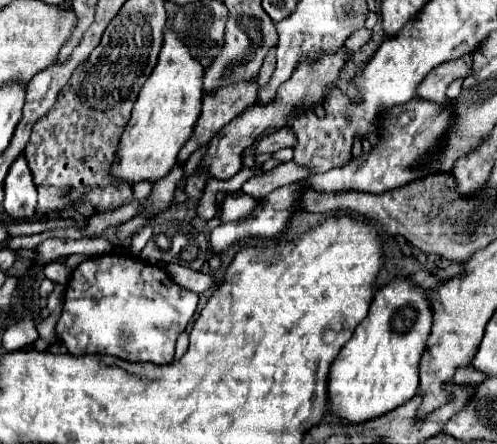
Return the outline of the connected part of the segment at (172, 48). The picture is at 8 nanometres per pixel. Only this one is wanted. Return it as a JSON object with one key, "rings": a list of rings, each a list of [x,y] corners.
{"rings":[[[167,23],[159,61],[141,87],[131,119],[121,135],[117,159],[113,163],[113,175],[133,185],[143,179],[157,181],[169,173],[169,169],[177,163],[183,143],[189,139],[189,135],[193,135],[197,115],[201,115],[203,77],[205,67],[197,63],[193,55],[189,55],[189,47],[181,43],[181,37]]]}

